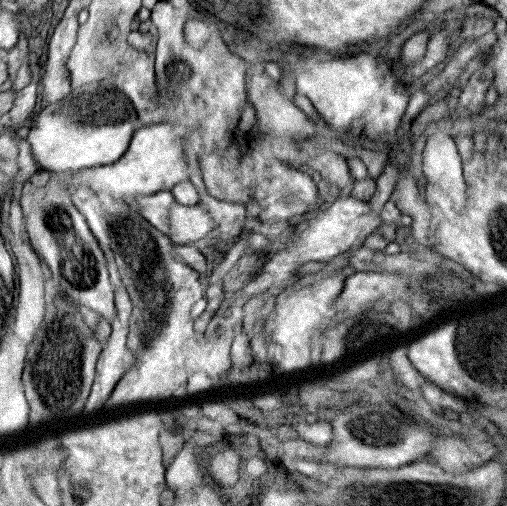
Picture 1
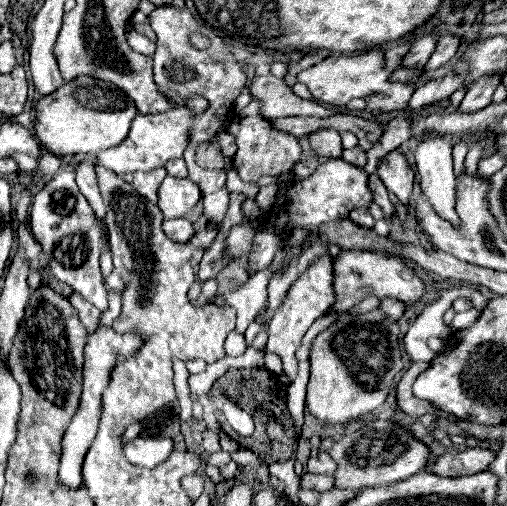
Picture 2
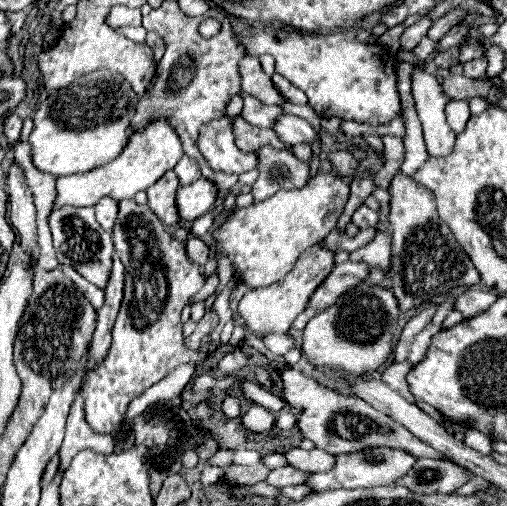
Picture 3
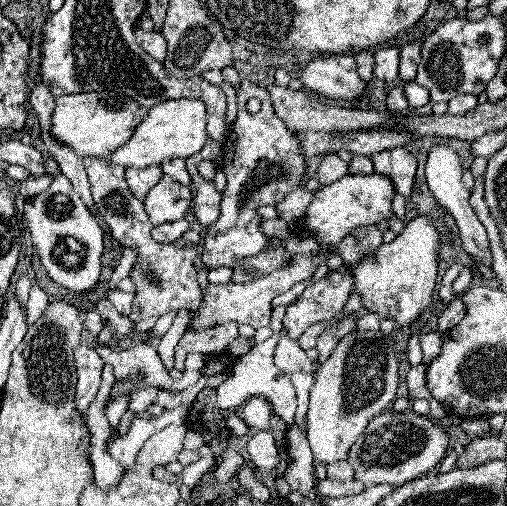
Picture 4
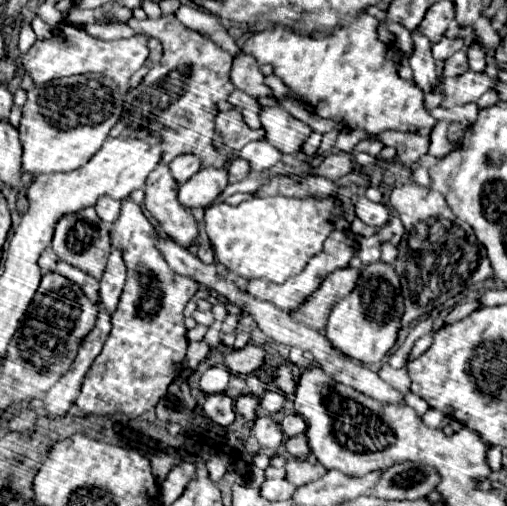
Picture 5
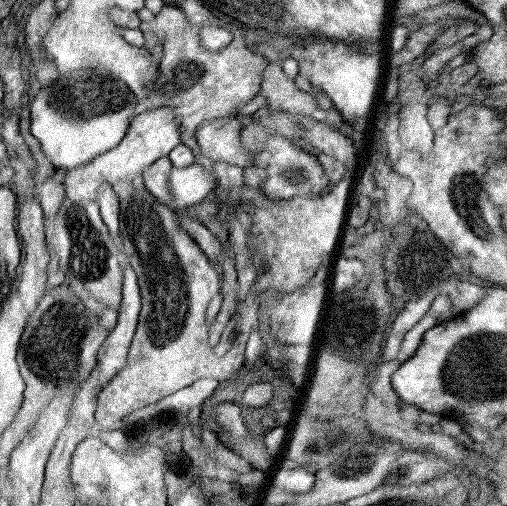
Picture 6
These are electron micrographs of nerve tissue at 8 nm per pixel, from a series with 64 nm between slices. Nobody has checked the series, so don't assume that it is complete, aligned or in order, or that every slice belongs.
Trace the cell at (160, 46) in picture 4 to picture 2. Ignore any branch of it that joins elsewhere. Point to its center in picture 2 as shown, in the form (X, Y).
(138, 43)

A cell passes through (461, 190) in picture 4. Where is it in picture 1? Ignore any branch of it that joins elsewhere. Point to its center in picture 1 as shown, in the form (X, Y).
(440, 163)

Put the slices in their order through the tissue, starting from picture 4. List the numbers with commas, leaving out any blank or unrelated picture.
4, 2, 1, 6, 3, 5

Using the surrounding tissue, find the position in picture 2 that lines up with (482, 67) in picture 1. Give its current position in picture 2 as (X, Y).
(496, 62)

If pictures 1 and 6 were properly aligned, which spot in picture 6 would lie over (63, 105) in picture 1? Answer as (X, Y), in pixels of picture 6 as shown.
(55, 93)

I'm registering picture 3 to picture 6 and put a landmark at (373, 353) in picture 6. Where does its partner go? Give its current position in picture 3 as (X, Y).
(386, 353)

